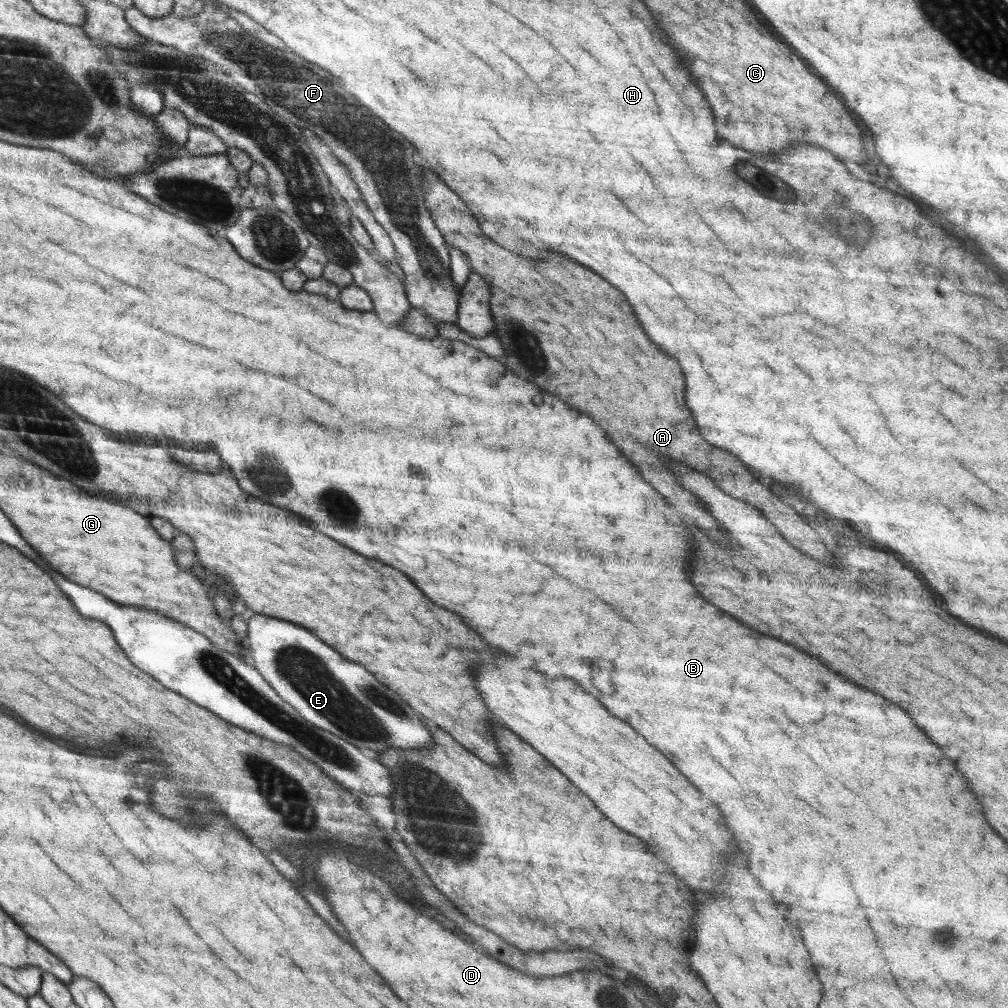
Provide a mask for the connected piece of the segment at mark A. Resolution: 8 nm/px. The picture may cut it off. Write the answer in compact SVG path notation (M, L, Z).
M427 165L422 169L422 186L424 204L445 242L468 256L473 272L486 278L490 286L490 312L494 322L490 334L500 338L508 370L588 414L654 490L666 498L674 498L674 508L690 516L696 526L720 544L724 544L720 528L712 522L708 510L704 510L704 502L696 502L696 498L676 482L672 470L664 466L664 458L708 475L726 494L760 508L794 548L820 562L834 560L802 516L780 502L778 489L762 485L737 456L704 440L684 402L684 376L680 366L674 358L648 342L620 290L586 266L556 252L544 254L542 262L532 262L486 238L462 199L444 181L438 180L437 173Z

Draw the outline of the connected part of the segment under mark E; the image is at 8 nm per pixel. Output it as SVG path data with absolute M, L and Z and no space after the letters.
M260 614L250 618L246 626L246 647L252 666L296 712L300 712L302 718L314 726L328 730L370 755L382 753L388 746L420 748L432 744L430 732L407 702L402 702L398 694L382 686L360 664L344 660L332 646L326 646L310 630Z

